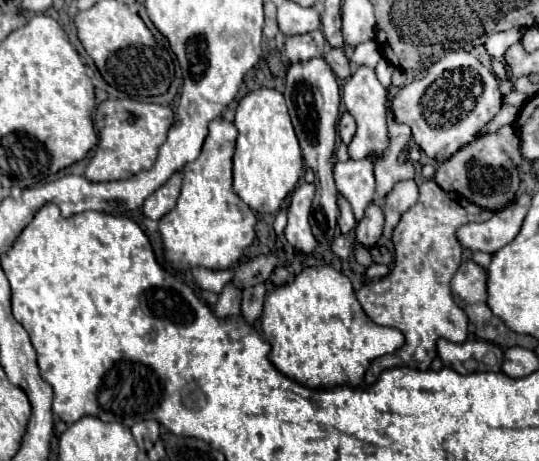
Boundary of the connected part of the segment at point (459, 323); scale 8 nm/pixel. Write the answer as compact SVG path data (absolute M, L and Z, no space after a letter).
M433 179L419 185L419 201L401 217L393 229L395 263L387 277L365 283L357 291L357 299L367 317L377 325L395 327L405 335L405 345L381 359L375 359L367 369L365 381L371 385L387 369L411 367L427 371L437 357L437 341L447 339L463 343L467 339L467 315L455 305L449 281L461 263L461 245L455 231L469 221L487 221L493 213L469 203L459 193L443 191Z

